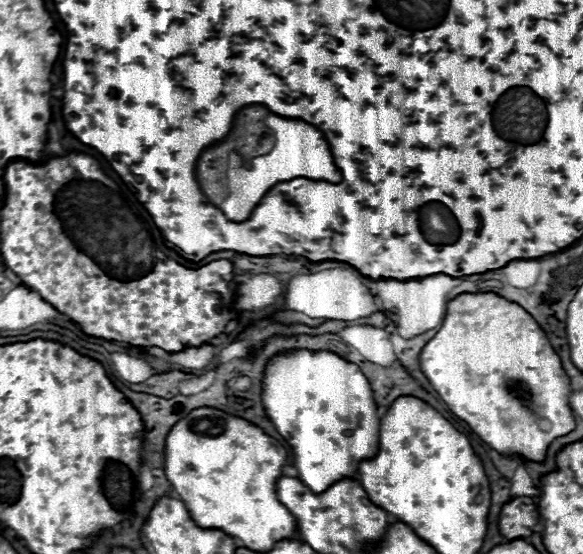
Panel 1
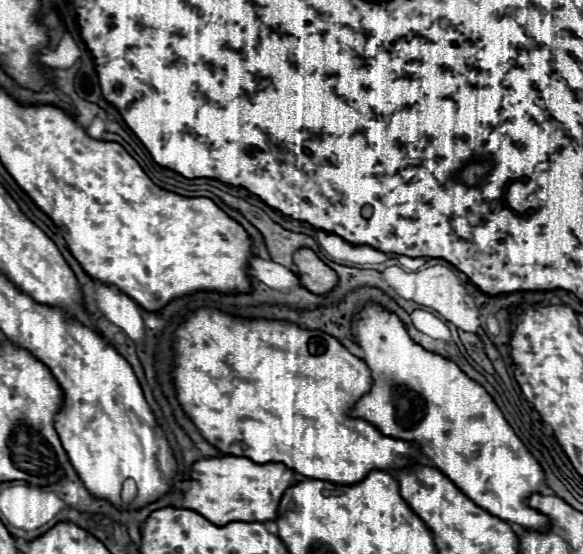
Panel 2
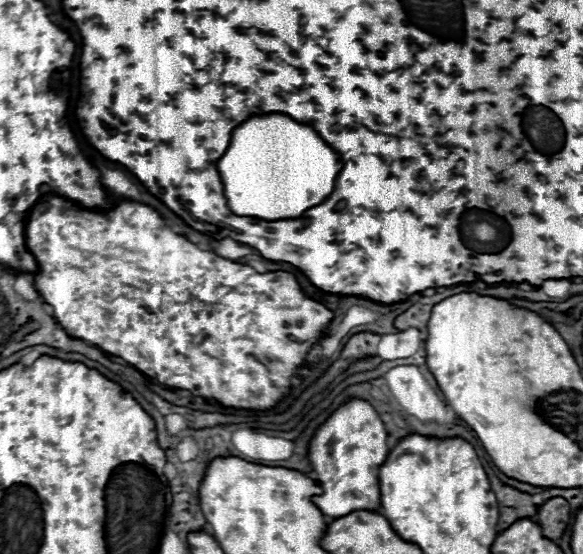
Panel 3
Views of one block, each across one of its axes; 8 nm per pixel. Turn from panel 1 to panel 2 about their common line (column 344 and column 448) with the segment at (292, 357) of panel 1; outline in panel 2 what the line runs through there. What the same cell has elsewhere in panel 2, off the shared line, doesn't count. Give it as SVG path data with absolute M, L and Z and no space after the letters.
M366 306L354 318L354 328L358 328L354 336L358 336L358 346L366 352L364 362L372 372L374 384L372 390L352 408L352 416L372 422L386 436L414 440L446 478L450 478L474 504L488 510L490 514L506 522L520 524L526 530L548 530L550 518L526 504L532 494L540 494L548 486L544 470L540 462L528 452L524 442L514 434L492 396L478 382L470 380L454 362L442 360L442 356L434 356L416 344L408 336L398 316L384 310L382 306Z

